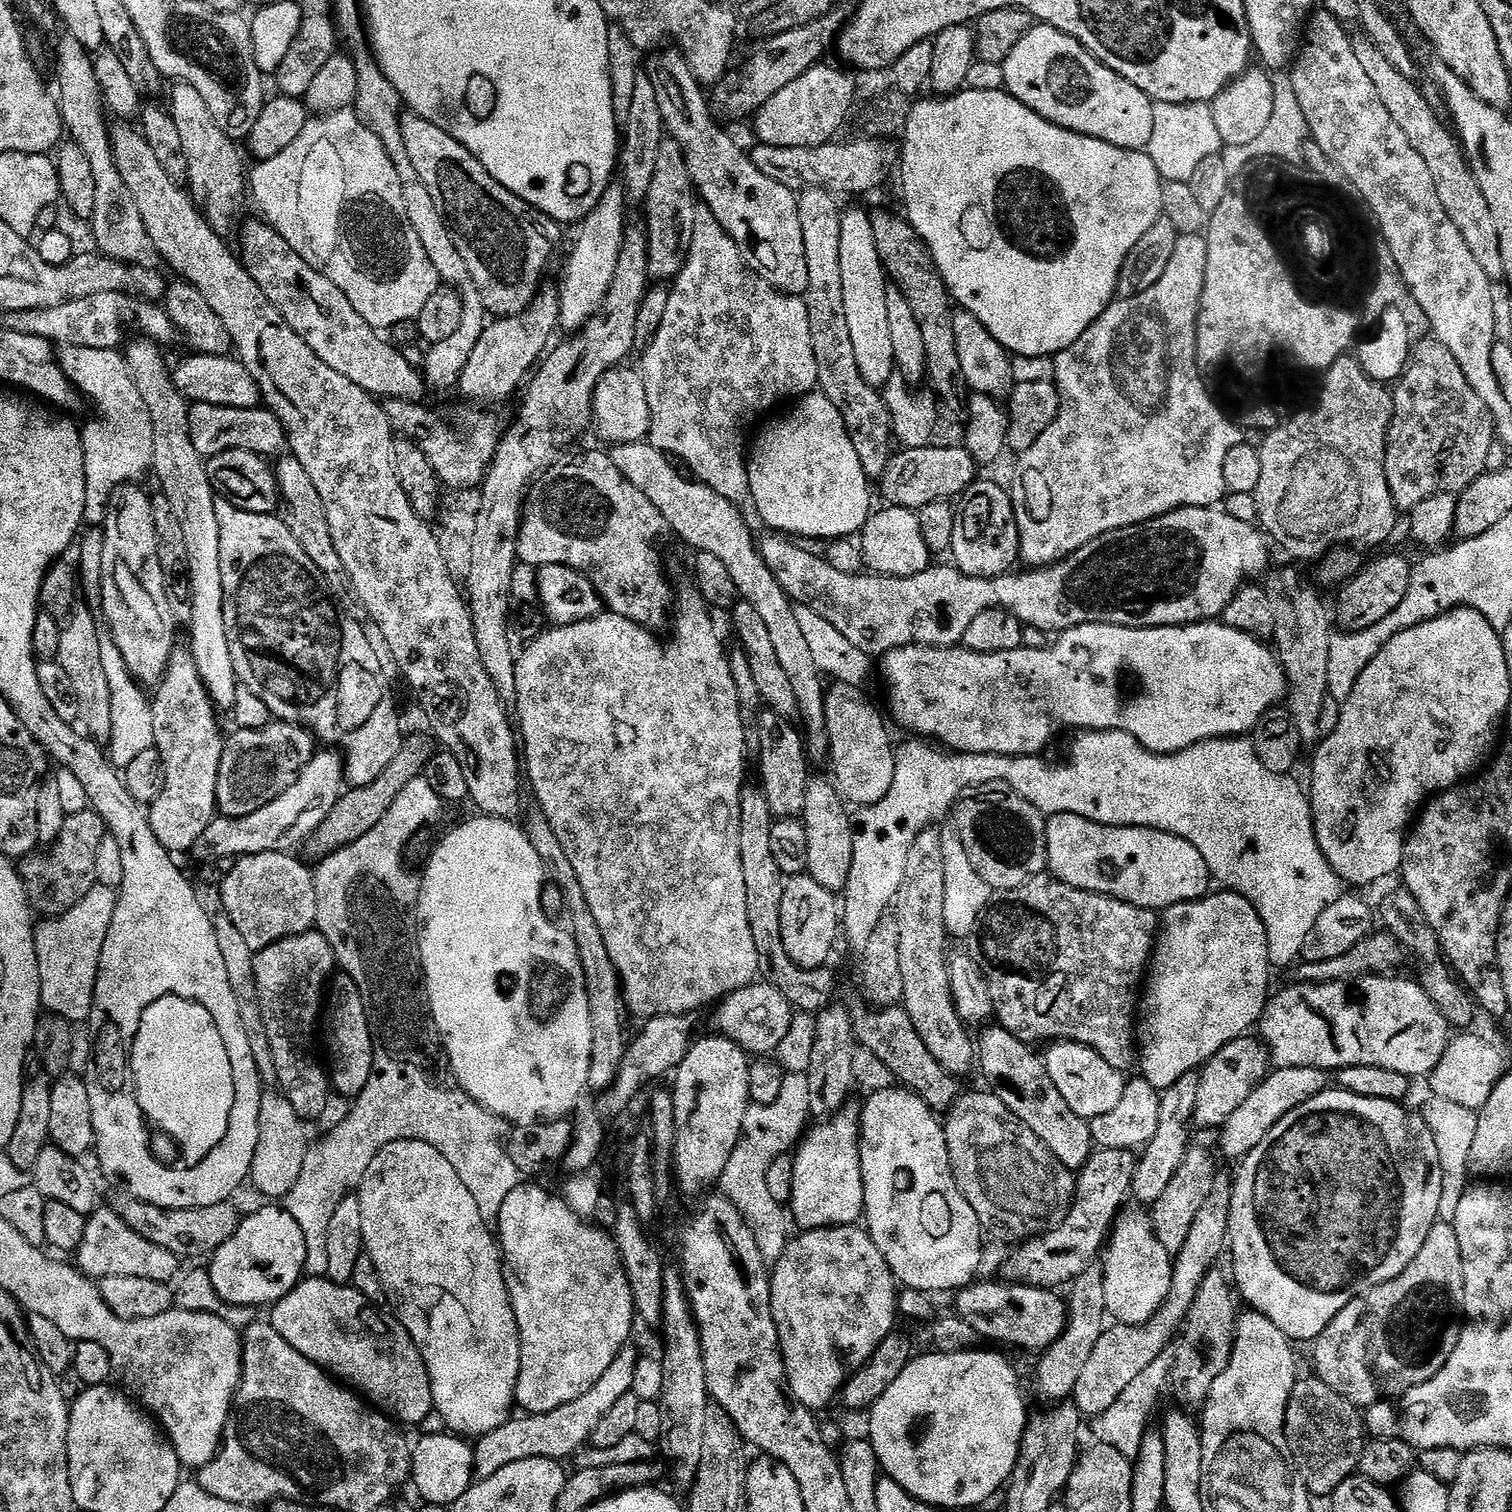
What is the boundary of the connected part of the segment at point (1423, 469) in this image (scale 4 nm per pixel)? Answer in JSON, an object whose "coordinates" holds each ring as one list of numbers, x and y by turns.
{"coordinates":[[1438,339,1416,341,1400,379,1394,384,1392,421,1384,447,1386,482,1397,509,1411,510,1426,502,1426,498,1434,498,1447,492,1463,492,1466,486,1470,486,1470,482,1484,475,1486,453,1495,440,1494,418,1486,402,1478,398,1474,386,1466,382,1466,374,1462,374,1458,358,1454,358,1454,354,1450,354,1450,350,1446,350,1446,346,1442,346]]}

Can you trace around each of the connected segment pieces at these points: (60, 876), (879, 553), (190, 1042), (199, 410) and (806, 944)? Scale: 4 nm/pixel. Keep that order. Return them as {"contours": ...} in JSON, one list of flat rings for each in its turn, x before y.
{"contours":[[[89,810,65,816,56,841,47,850,29,855,19,865,20,880,24,883,33,913,44,918,55,918,78,906,78,902,90,894,92,887,97,884,94,861,98,858,98,846,102,846,104,835,106,829,97,812]],[[884,506,884,509,873,511,864,524,863,532,859,533,858,543,864,555,864,566,869,573,877,576,897,576,906,578,914,574,922,574,930,566,930,553,926,546,926,538,922,538,922,526,919,515,911,508,893,508]],[[166,992,149,1001,141,1008,135,1032,123,1042,138,1042,136,1066,129,1067,129,1079,133,1091,138,1090,136,1097,143,1102,146,1118,154,1118,158,1128,178,1142,182,1172,195,1172,228,1140,232,1111,237,1104,236,1079,227,1041,211,1009,201,1002,180,1000]],[[196,402,191,405,190,411,194,450,198,450,198,454,202,454,205,458,217,456,226,450,250,450,265,458,276,458,285,451,288,443,282,422,264,406,235,408]],[[807,874,793,876,785,883,782,894,782,942,786,946,786,954,794,958,794,962,803,968,823,968,829,963,828,955,832,952,832,947,836,944,836,936,842,932,842,908,837,897,830,890,818,886,814,878]]]}

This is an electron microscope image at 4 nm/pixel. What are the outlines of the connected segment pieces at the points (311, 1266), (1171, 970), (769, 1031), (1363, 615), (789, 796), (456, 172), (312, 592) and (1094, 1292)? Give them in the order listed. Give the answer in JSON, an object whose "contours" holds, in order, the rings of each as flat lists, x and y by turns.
{"contours":[[[423,775,414,778,414,782,406,782,406,790,394,798,394,806,386,810,386,818,382,818,382,822,378,822,370,834,362,834,358,842,350,842,344,848,339,848,334,854,319,861,314,868,316,928,326,938,326,942,330,942,343,975,352,979,362,994,366,1018,372,1031,374,1066,370,1082,366,1082,366,1090,355,1097,353,1104,356,1105,352,1113,329,1136,322,1137,317,1144,315,1141,309,1147,298,1182,295,1182,286,1197,288,1213,294,1222,298,1222,298,1226,302,1226,302,1234,306,1238,304,1271,312,1278,328,1275,326,1234,330,1230,330,1218,334,1218,334,1210,338,1210,340,1203,359,1189,370,1162,374,1162,374,1154,378,1154,382,1146,390,1146,390,1142,417,1140,434,1146,434,1150,438,1150,438,1154,442,1154,442,1158,454,1166,466,1190,474,1194,474,1202,478,1202,478,1214,482,1214,482,1222,489,1226,499,1225,502,1202,506,1202,510,1190,522,1182,518,1166,514,1166,502,1139,502,1132,500,1136,500,1117,486,1111,478,1101,470,1098,464,1087,456,1081,444,1045,440,1043,440,1032,432,1021,428,993,424,990,424,973,414,943,414,909,420,897,421,877,417,873,415,876,408,869,404,851,427,824,439,818,440,808,442,801,438,794,434,794,430,782,426,782]],[[1216,890,1202,897,1201,900,1191,900,1167,909,1158,924,1158,935,1150,967,1146,972,1146,983,1142,988,1142,1027,1138,1032,1138,1068,1144,1071,1141,1072,1142,1079,1150,1082,1150,1086,1154,1086,1158,1090,1174,1086,1174,1082,1178,1082,1178,1078,1182,1078,1182,1074,1190,1074,1203,1069,1204,1065,1218,1054,1218,1050,1222,1050,1222,1046,1234,1042,1239,1036,1251,1033,1259,1025,1264,1006,1270,999,1268,972,1270,973,1270,965,1268,962,1266,926,1262,926,1262,918,1258,914,1258,910,1254,910,1254,906,1245,896,1239,896,1236,892,1227,890]],[[753,982,745,988,739,988,737,992,729,992,715,1005,714,1011,715,1031,726,1039,733,1040,742,1051,756,1058,767,1057,777,1051,782,1038,786,1038,786,1033,790,1030,790,1022,794,1015,789,1000,782,998,777,988,763,982]],[[1380,556,1370,564,1365,563,1360,571,1339,589,1340,597,1334,604,1334,620,1341,632,1357,632,1366,630,1370,626,1375,626,1377,622,1382,622,1386,614,1390,614,1400,605,1402,598,1406,598,1406,590,1410,587,1410,574,1412,564,1404,556]],[[771,710,759,713,762,732,762,752,758,761,760,780,766,802,770,802,770,810,776,818,803,817,806,806,806,786,810,779,810,761,806,751,806,740,801,729,785,716,779,716]],[[405,111,400,117,402,126,402,142,406,142,406,154,410,154,410,162,414,162,414,170,418,170,418,178,430,190,430,198,434,198,434,206,448,223,448,228,454,237,454,246,458,246,458,254,466,262,466,270,470,270,470,278,482,298,484,308,489,317,517,316,522,314,532,304,532,299,542,287,540,279,544,276,544,267,556,248,556,239,562,232,561,225,542,214,536,208,531,208,522,198,518,198,506,186,502,186,494,177,446,130,438,130,434,122,426,122,418,114]],[[219,498,214,502,214,510,218,514,218,534,222,538,224,621,226,622,226,635,230,642,230,654,234,658,237,681,243,687,254,690,254,694,258,694,258,698,262,698,262,702,266,702,266,706,270,706,273,717,277,721,285,724,301,724,316,737,321,745,342,750,344,774,347,783,352,788,361,788,374,782,374,778,378,778,378,774,382,774,382,770,386,770,386,766,390,766,394,754,398,754,400,744,405,738,405,733,400,732,400,716,396,713,396,700,392,697,392,684,388,680,380,680,380,656,376,653,375,646,368,641,368,636,360,629,359,622,354,617,347,616,332,601,332,596,328,593,330,591,328,579,324,577,322,570,318,570,318,566,314,566,314,562,310,562,306,550,302,550,302,546,298,546,298,538,294,538,294,534,290,534,290,530,284,525,284,521,280,519,279,515,250,514,246,510,238,510,238,506]],[[1097,1262,1091,1264,1077,1280,1073,1280,1066,1296,1066,1323,1064,1333,1049,1348,1045,1348,1039,1357,1040,1365,1036,1368,1036,1388,1048,1402,1064,1402,1071,1397,1082,1369,1090,1358,1094,1346,1098,1346,1098,1338,1106,1330,1106,1278,1104,1265]]]}

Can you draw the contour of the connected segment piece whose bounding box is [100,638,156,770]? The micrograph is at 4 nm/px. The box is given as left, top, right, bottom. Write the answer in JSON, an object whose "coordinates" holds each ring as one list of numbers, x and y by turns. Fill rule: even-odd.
{"coordinates":[[112,638,101,639,100,645,102,646,102,666,106,670,106,679,110,682,110,715,114,718,114,730,110,730,106,751,114,767,123,770,126,766,130,766,130,762,134,762,134,758,138,758,138,754,156,747,154,714,149,693,144,693,147,691,132,675,126,659,123,658,122,650]]}

